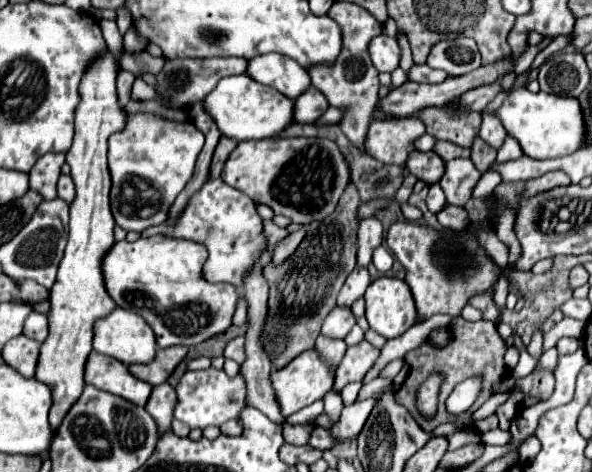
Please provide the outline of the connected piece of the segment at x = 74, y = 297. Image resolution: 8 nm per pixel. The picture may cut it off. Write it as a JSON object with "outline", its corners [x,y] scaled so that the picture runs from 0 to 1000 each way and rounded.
{"outline":[[[186,104],[169,117],[169,125],[155,125],[145,142],[132,197],[135,218],[125,239],[125,303],[111,324],[111,345],[118,350],[118,371],[128,388],[128,422],[118,434],[118,494],[108,549],[98,570],[98,591],[84,617],[84,659],[81,672],[81,714],[68,731],[64,773],[61,773],[61,803],[78,811],[88,828],[88,862],[84,862],[84,905],[95,913],[139,837],[142,824],[142,773],[149,748],[155,744],[155,684],[172,667],[182,667],[196,655],[186,625],[176,612],[172,587],[172,544],[179,540],[182,523],[193,515],[193,460],[186,451],[186,362],[179,350],[182,324],[182,290],[209,273],[213,239],[199,218],[196,197],[196,159],[199,138]]]}

